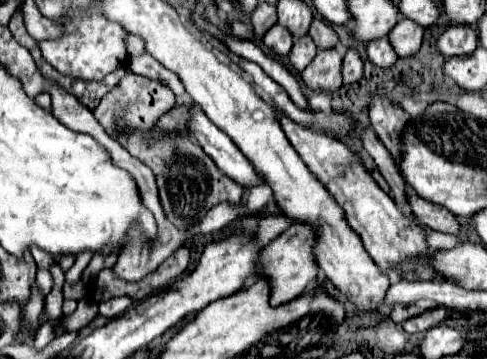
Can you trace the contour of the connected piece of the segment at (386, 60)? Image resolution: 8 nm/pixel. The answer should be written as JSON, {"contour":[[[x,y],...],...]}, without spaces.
{"contour":[[[387,36],[375,40],[375,42],[371,42],[371,44],[367,46],[367,58],[369,58],[369,62],[371,62],[373,66],[377,66],[377,68],[389,68],[389,66],[393,66],[393,64],[397,62],[397,54],[395,54],[395,50],[391,48]]]}

